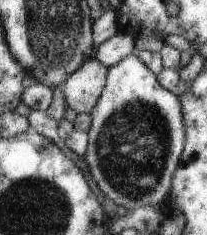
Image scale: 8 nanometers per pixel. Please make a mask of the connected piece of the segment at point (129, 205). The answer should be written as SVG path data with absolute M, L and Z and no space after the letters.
M132 53L107 68L103 91L88 114L91 120L86 131L88 143L83 159L101 193L117 207L127 210L160 204L171 187L171 179L179 165L179 155L186 138L178 97L164 88L158 76Z

